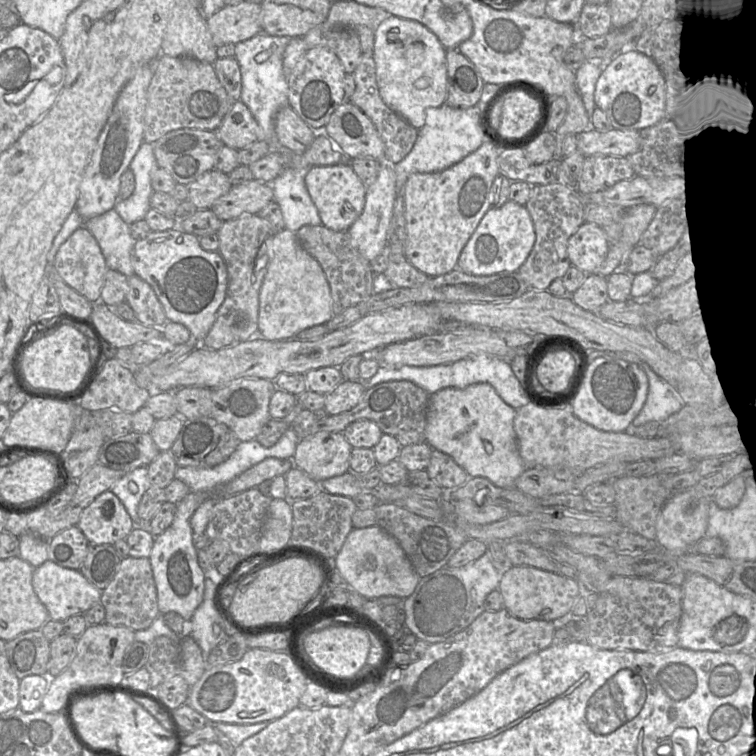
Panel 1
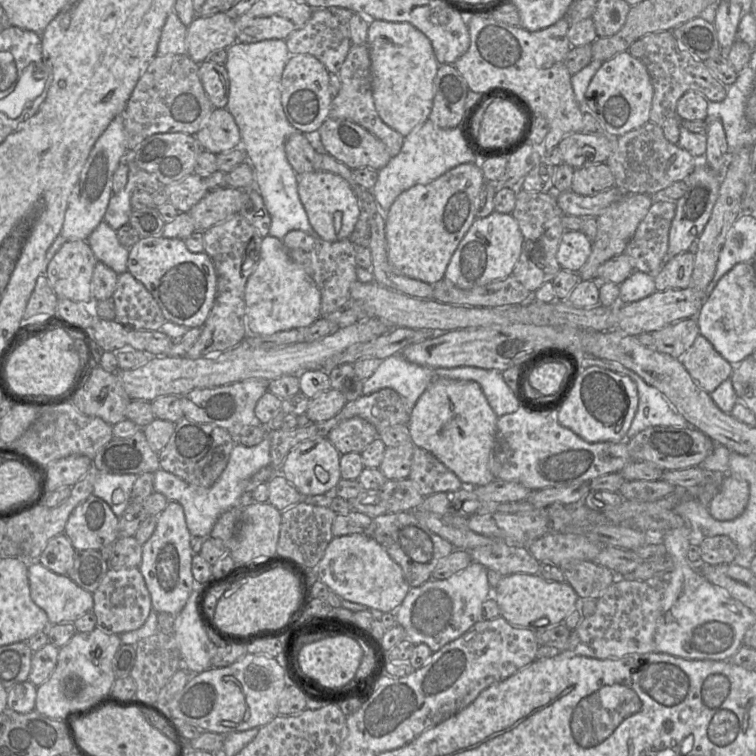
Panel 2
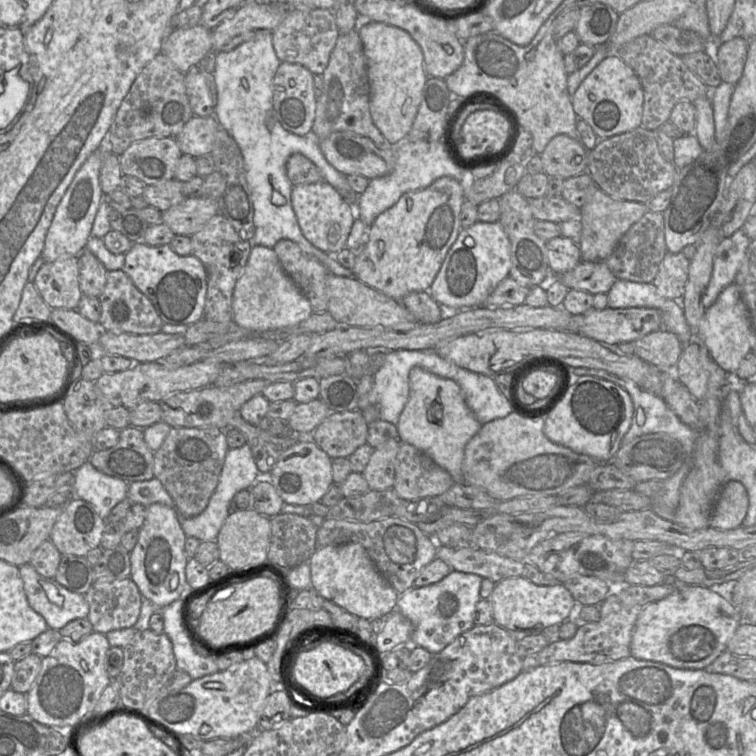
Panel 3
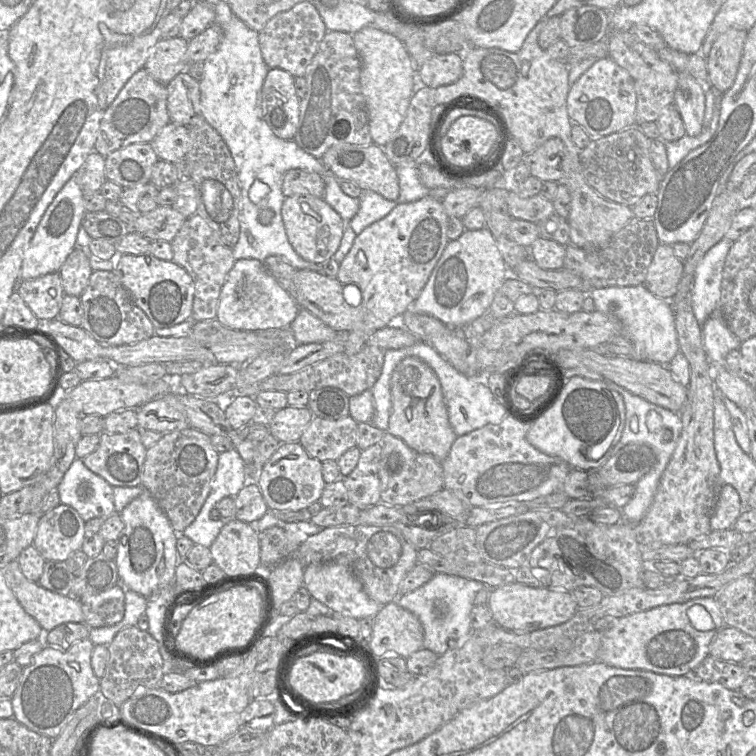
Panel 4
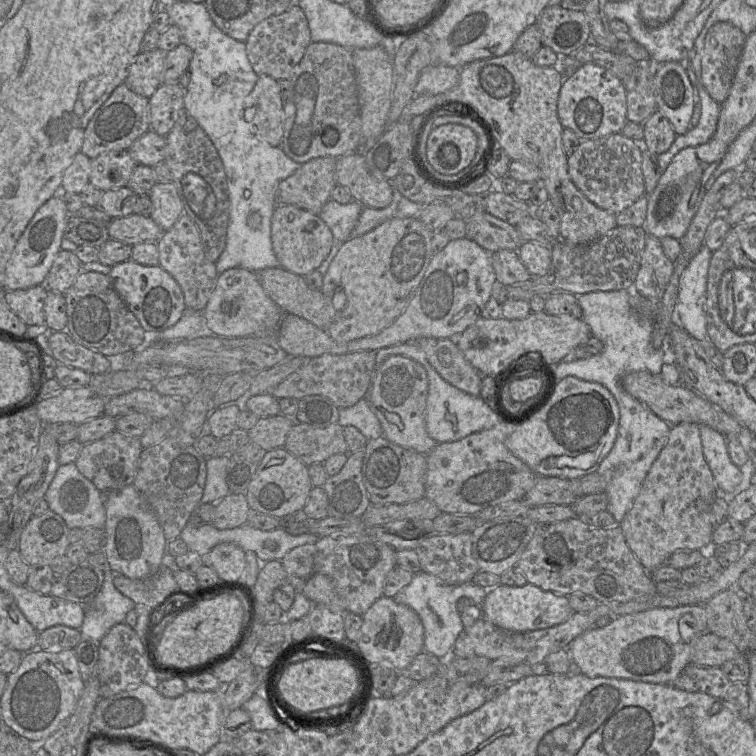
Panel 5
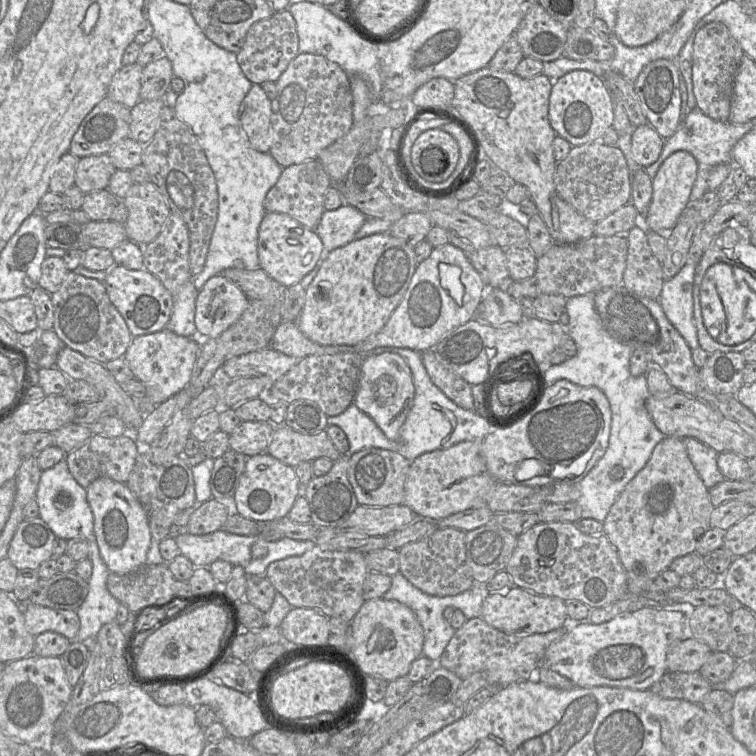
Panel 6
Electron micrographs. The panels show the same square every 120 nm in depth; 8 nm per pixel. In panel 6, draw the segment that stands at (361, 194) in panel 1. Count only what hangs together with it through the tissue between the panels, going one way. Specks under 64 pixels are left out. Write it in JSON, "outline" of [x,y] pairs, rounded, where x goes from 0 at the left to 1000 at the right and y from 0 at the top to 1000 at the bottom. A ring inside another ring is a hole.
{"outline":[[[364,280],[352,282],[344,295],[340,331],[344,356],[380,381],[397,373],[423,344],[429,343],[431,333],[434,333],[430,332],[427,321],[417,304],[407,303],[380,283]]]}

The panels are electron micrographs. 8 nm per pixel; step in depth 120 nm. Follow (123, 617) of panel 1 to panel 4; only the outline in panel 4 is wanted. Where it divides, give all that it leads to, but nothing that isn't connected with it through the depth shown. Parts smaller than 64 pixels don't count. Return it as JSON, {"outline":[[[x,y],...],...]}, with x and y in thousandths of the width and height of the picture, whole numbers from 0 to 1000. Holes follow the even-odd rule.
{"outline":[[[155,772],[120,788],[107,788],[111,824],[119,831],[142,829],[157,824],[165,811],[165,776]]]}

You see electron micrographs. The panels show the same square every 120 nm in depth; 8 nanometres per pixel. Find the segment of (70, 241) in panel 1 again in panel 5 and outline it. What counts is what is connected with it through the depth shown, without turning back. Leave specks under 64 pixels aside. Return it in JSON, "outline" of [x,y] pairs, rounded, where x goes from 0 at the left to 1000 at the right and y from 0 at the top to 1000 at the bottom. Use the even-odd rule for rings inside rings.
{"outline":[[[50,377],[5,386],[3,394],[36,431],[54,431],[60,430],[58,402],[63,384],[60,377]]]}

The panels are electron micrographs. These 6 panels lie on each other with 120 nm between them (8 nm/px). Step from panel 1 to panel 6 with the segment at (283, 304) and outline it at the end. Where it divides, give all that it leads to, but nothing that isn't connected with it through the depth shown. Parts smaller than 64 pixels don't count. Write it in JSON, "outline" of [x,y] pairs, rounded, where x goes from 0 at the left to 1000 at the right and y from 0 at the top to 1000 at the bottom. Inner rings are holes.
{"outline":[[[294,364],[278,368],[258,398],[261,439],[283,447],[308,430],[329,403],[329,394]]]}

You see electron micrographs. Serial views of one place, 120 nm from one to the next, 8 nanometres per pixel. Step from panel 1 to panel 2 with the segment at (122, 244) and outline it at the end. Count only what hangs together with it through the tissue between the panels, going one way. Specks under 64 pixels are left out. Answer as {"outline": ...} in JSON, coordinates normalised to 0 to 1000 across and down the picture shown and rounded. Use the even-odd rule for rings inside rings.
{"outline":[[[135,292],[119,310],[115,320],[130,345],[160,362],[169,358],[172,329],[157,320],[153,306]]]}

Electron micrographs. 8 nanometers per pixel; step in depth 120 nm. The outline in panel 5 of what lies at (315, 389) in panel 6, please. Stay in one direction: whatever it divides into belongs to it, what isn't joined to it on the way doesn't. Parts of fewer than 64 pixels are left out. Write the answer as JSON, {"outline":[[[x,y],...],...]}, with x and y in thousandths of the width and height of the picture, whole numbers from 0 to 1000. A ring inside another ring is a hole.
{"outline":[[[472,464],[458,468],[427,468],[407,479],[380,497],[365,511],[353,516],[353,521],[366,528],[398,528],[409,522],[425,522],[437,528],[448,540],[471,534],[484,525],[497,489],[497,464]]]}

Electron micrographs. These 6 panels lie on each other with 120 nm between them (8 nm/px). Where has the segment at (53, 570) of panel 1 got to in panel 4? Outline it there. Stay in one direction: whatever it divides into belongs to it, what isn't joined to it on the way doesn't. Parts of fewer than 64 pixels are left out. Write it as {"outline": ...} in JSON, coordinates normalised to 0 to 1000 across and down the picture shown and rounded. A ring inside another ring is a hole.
{"outline":[[[22,741],[1,751],[7,767],[32,807],[63,836],[90,823],[111,824],[107,796],[98,788],[81,787],[37,767]]]}

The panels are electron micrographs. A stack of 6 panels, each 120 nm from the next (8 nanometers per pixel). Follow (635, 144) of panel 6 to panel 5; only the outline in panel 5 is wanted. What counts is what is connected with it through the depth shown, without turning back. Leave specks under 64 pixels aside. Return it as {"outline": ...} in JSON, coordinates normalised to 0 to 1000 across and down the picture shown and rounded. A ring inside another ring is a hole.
{"outline":[[[873,147],[862,151],[852,163],[852,189],[856,197],[872,205],[890,190],[896,177],[884,156]]]}

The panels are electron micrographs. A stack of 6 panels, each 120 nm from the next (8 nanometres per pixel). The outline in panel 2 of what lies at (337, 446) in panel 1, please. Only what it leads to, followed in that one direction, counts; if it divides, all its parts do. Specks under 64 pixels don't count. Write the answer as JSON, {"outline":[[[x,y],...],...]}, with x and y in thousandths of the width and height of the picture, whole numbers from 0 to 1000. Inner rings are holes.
{"outline":[[[433,578],[406,582],[382,597],[369,624],[402,657],[427,655],[451,635],[450,604],[451,601]]]}

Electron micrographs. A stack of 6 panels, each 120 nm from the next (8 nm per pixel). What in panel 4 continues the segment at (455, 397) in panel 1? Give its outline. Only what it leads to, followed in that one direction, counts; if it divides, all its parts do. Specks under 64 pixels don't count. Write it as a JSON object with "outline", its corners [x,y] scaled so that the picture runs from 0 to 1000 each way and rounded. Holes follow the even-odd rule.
{"outline":[[[537,472],[521,487],[516,501],[516,513],[519,541],[511,571],[532,581],[545,594],[571,602],[579,610],[586,610],[606,577],[595,562],[585,512],[573,488],[552,472]]]}

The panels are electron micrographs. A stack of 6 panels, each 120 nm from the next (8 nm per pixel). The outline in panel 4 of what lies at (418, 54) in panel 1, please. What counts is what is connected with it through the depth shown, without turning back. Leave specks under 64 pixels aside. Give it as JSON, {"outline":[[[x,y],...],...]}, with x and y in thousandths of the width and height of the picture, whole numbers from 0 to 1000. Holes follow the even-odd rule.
{"outline":[[[484,36],[467,45],[478,79],[478,119],[483,131],[492,187],[509,192],[532,163],[548,124],[548,83],[533,57],[521,46]]]}

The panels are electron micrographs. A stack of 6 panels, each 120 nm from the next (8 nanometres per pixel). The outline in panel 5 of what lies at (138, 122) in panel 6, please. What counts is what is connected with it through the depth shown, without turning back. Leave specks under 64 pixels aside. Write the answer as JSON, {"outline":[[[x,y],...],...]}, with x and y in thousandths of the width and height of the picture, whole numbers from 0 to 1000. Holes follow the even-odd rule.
{"outline":[[[235,110],[213,111],[197,128],[198,172],[218,180],[229,169],[238,146],[243,144],[245,118]]]}

